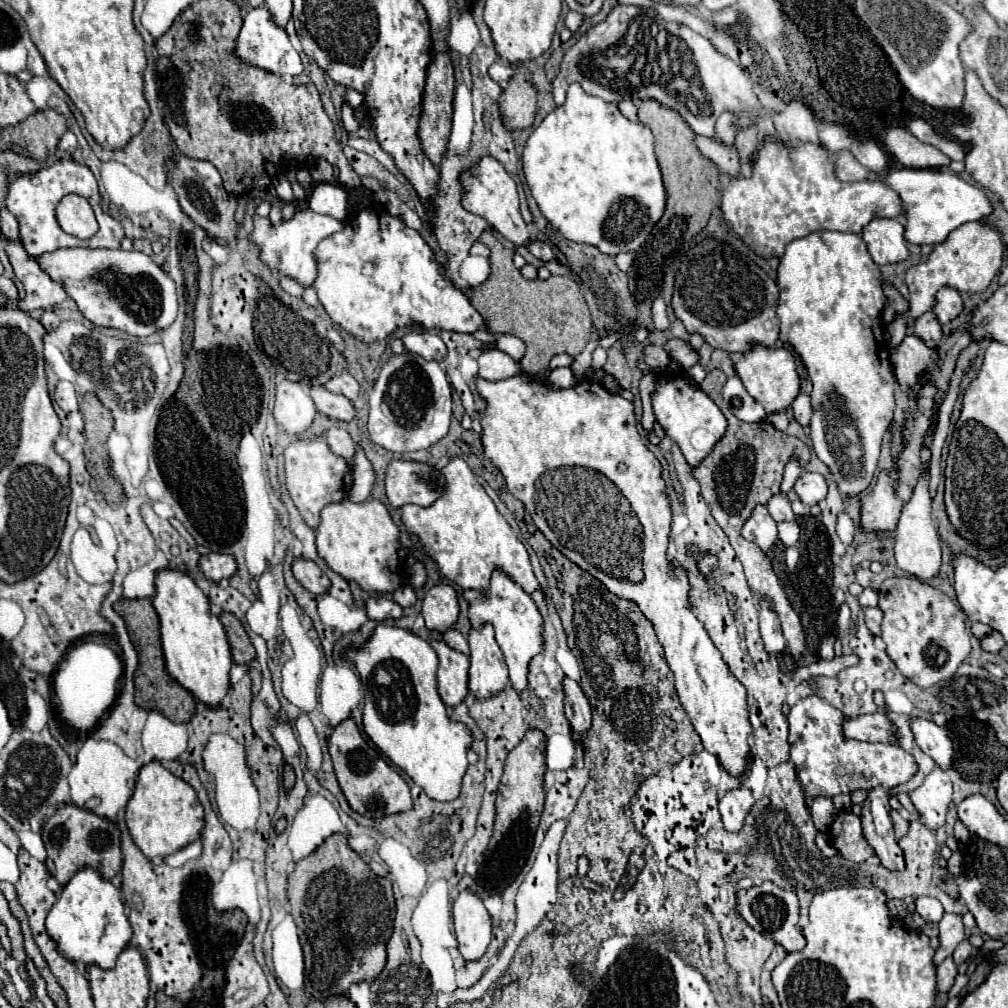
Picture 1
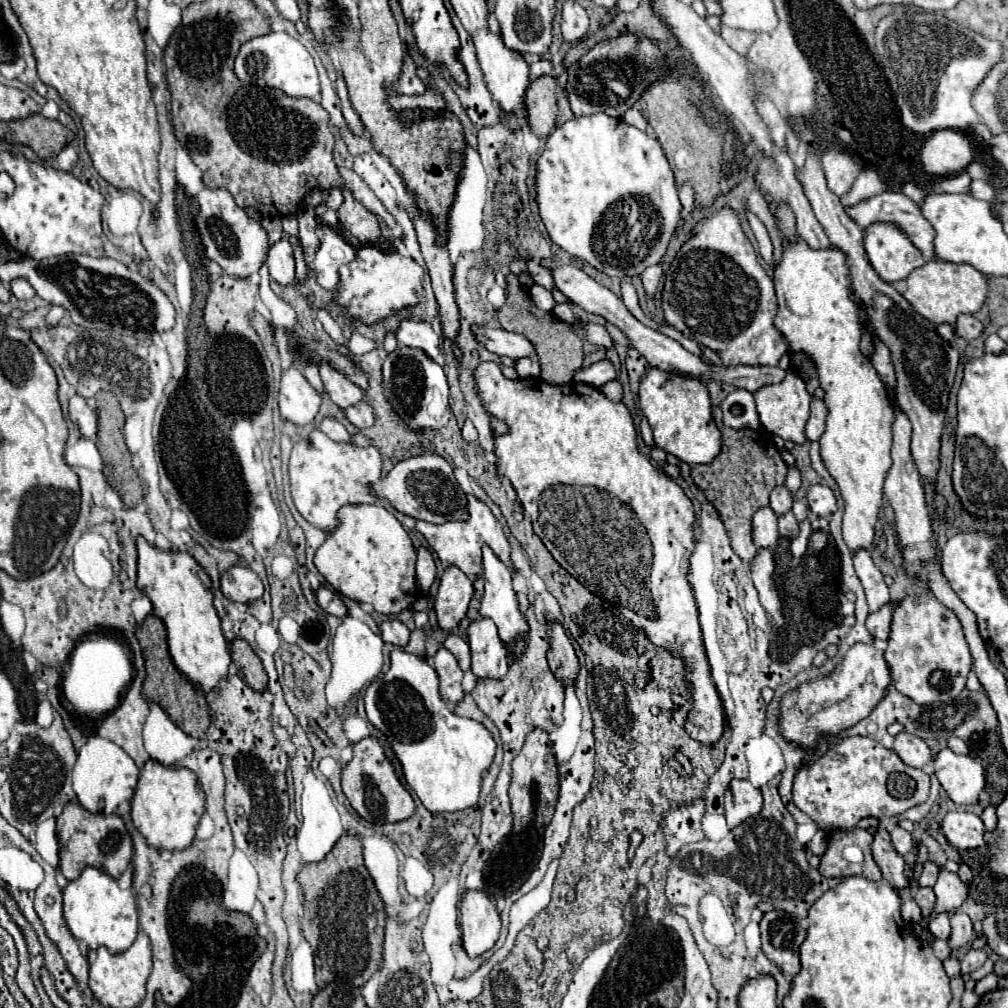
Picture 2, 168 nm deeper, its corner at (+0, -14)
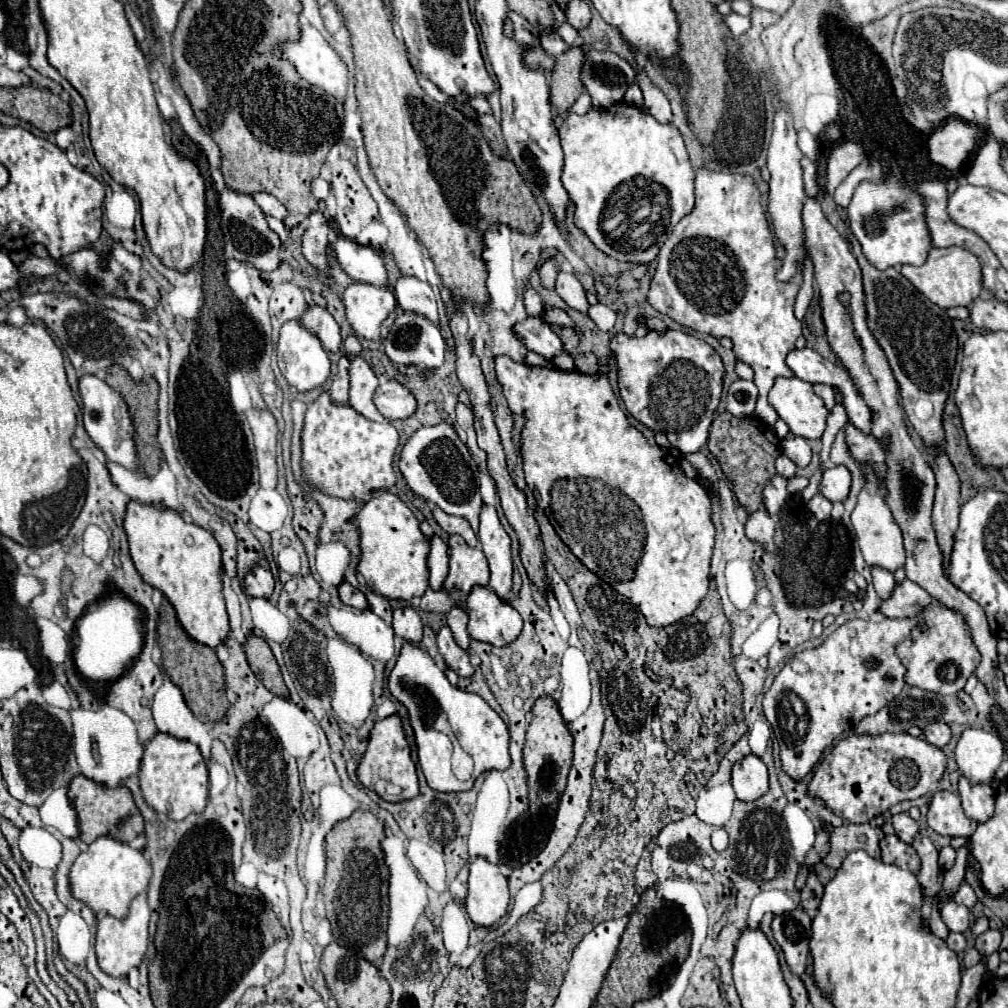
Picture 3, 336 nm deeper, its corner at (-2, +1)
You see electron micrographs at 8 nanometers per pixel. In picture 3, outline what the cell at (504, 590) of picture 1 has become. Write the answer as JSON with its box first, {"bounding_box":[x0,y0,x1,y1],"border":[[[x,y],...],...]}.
{"bounding_box":[479,507,511,601],"border":[[[483,507],[481,511],[481,527],[479,527],[481,549],[489,561],[489,587],[499,595],[501,601],[509,601],[511,593],[511,539],[505,533],[495,507]]]}

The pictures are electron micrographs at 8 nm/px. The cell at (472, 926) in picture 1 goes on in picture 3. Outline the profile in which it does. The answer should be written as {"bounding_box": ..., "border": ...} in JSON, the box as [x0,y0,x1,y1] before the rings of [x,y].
{"bounding_box":[465,859,509,927],"border":[[[487,859],[469,865],[469,893],[465,899],[467,915],[477,927],[495,927],[507,913],[509,889],[499,867]]]}

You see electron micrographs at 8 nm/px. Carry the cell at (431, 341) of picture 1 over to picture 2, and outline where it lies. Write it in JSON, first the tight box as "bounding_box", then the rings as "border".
{"bounding_box":[395,318,441,360],"border":[[[403,318],[399,322],[399,328],[395,332],[399,344],[411,346],[411,348],[423,348],[429,358],[437,360],[441,354],[441,338],[435,334],[433,326],[425,320],[417,318]]]}

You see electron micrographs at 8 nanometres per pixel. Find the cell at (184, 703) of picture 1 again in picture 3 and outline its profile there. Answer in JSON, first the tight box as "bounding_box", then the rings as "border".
{"bounding_box":[159,603,227,723],"border":[[[165,603],[159,609],[159,647],[161,647],[161,669],[169,675],[169,679],[183,691],[183,699],[193,711],[193,715],[203,723],[215,723],[225,717],[227,711],[227,697],[223,693],[223,667],[213,649],[199,645],[187,637],[183,627],[179,625],[179,639],[177,639],[177,617],[171,603],[167,603],[167,635],[165,635]]]}

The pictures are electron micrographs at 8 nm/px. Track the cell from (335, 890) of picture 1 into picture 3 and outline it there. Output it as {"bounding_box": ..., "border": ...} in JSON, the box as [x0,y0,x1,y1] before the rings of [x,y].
{"bounding_box":[321,809,389,963],"border":[[[357,809],[351,817],[335,825],[335,829],[331,829],[325,837],[327,871],[321,893],[335,943],[343,947],[355,947],[371,963],[381,959],[387,949],[389,873],[379,845],[381,839],[383,825],[371,811],[365,809]]]}

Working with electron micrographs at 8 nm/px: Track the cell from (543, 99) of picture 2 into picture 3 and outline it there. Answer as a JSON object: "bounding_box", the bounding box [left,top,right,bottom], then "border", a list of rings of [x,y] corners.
{"bounding_box":[549,47,583,115],"border":[[[571,47],[555,61],[555,69],[551,71],[551,77],[549,77],[549,89],[551,89],[549,101],[559,115],[571,109],[571,105],[575,103],[575,99],[583,89],[579,81],[581,65],[583,65],[581,47]]]}

